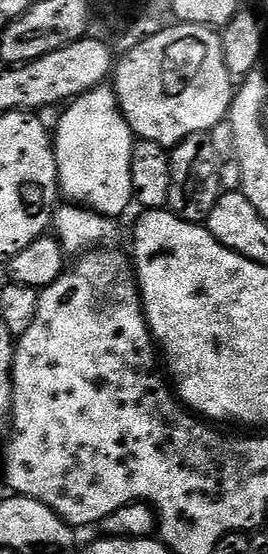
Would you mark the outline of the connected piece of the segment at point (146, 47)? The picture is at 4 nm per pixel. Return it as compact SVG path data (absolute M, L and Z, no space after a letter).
M175 22L174 27L163 26L156 34L149 36L143 40L142 43L136 45L135 48L125 52L121 56L122 60L117 60L116 70L112 75L112 86L115 94L118 97L119 109L122 111L122 115L127 119L128 125L131 127L135 136L138 139L147 139L153 143L158 143L161 147L167 149L173 149L178 144L183 143L190 135L200 135L208 133L220 122L223 122L230 114L230 103L234 99L234 93L236 90L235 80L230 78L228 73L228 65L224 65L224 49L222 48L221 34L213 27L201 27L200 25L192 25L191 23L179 23Z

